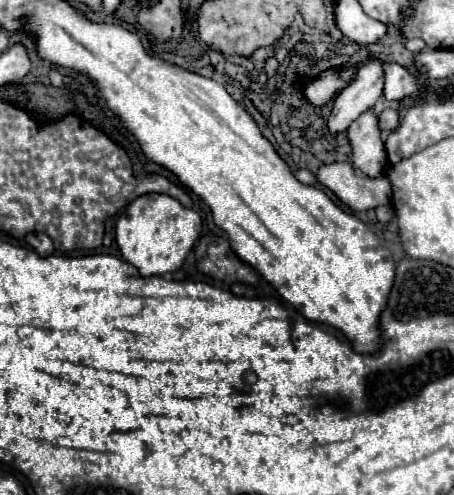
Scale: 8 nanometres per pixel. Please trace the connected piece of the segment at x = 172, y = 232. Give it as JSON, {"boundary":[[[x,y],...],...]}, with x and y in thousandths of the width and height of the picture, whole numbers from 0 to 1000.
{"boundary":[[[315,392],[293,404],[258,444],[253,489],[275,529],[293,533],[315,562],[385,549],[407,529],[416,505],[443,473],[443,440],[430,424],[403,420],[363,392]]]}

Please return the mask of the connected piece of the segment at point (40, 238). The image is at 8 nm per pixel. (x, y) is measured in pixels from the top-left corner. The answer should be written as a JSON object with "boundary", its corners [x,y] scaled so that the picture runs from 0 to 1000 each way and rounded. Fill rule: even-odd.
{"boundary":[[[73,469],[73,473],[64,473],[64,477],[55,481],[55,489],[59,489],[68,501],[77,501],[77,509],[81,509],[86,517],[95,517],[95,521],[104,521],[104,517],[117,513],[117,489],[112,489],[112,481],[108,481],[104,473],[81,473],[81,469]]]}

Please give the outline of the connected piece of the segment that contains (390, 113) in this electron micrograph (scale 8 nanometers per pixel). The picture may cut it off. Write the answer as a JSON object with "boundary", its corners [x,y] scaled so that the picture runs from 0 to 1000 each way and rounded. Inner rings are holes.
{"boundary":[[[852,218],[835,230],[835,259],[839,263],[870,263],[879,255],[879,234],[870,222]]]}

